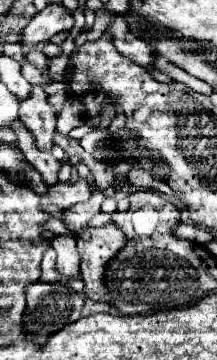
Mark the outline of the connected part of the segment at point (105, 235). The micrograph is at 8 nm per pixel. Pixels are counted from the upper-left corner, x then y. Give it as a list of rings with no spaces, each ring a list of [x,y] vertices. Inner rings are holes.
[[[105,224],[99,228],[83,228],[81,234],[77,234],[77,248],[81,254],[81,278],[85,282],[85,296],[93,302],[107,302],[107,290],[103,286],[103,276],[105,276],[105,266],[107,262],[125,246],[125,234],[117,228],[117,224]]]

